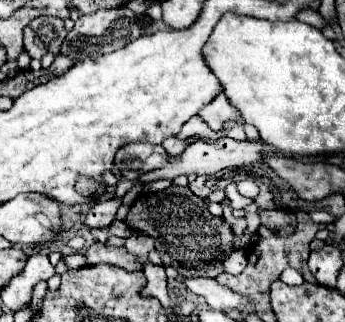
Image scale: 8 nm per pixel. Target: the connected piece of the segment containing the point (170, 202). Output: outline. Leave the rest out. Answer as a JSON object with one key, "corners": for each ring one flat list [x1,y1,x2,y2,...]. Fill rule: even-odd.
{"corners":[[170,185,158,193,140,195,124,223,132,231,140,231,150,235,156,241,156,249,160,253,162,265,172,265,180,269,184,277,216,277,222,273,222,261,232,253,232,229,220,217,214,217,206,201,196,197,188,187,174,187],[164,237,164,241,162,241]]}

